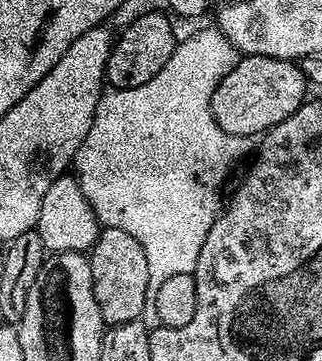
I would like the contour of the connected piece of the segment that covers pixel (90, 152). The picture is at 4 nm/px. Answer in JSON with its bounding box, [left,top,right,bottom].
[72,25,252,332]

